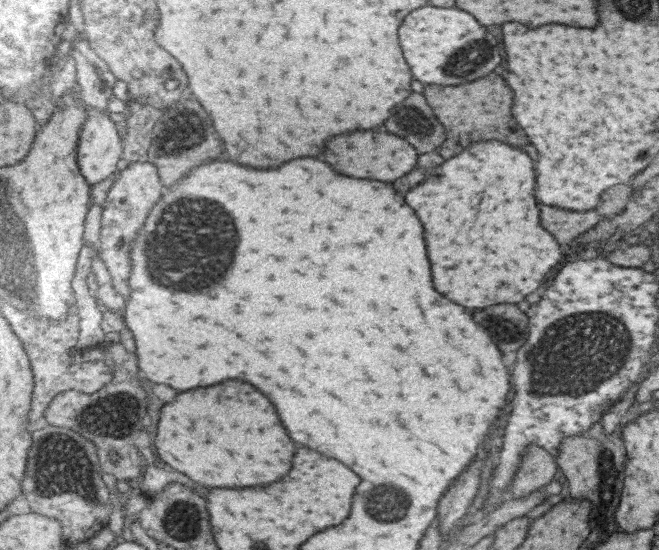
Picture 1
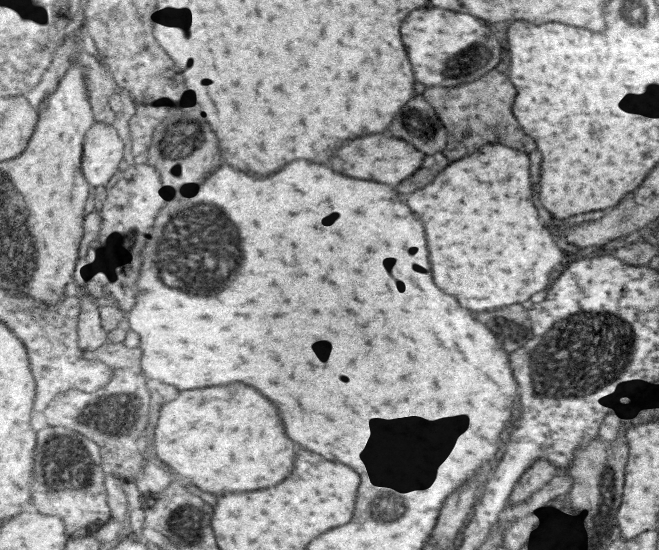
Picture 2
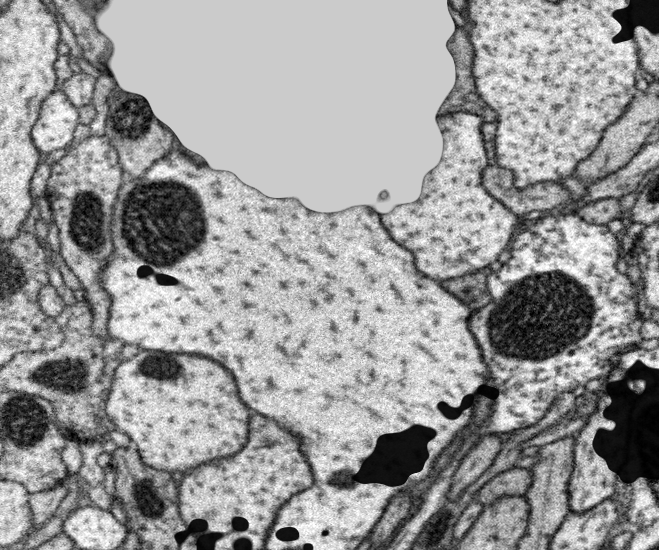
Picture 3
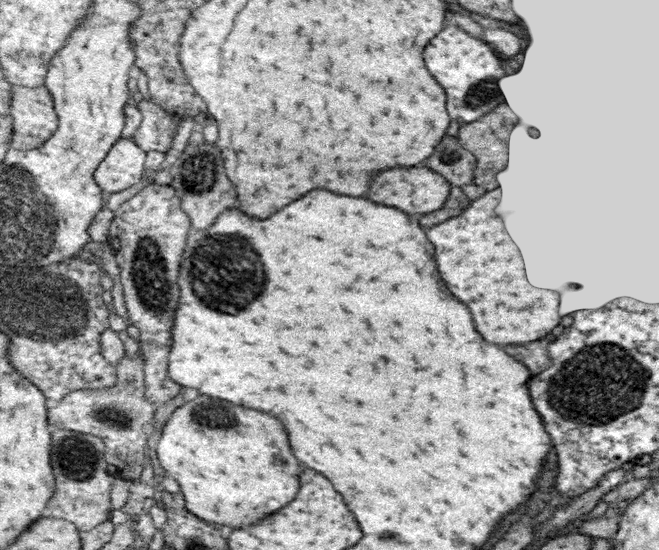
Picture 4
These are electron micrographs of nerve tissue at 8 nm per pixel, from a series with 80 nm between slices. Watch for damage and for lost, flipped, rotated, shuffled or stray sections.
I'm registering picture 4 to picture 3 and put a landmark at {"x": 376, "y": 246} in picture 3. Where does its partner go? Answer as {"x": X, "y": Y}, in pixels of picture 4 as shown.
{"x": 435, "y": 305}

